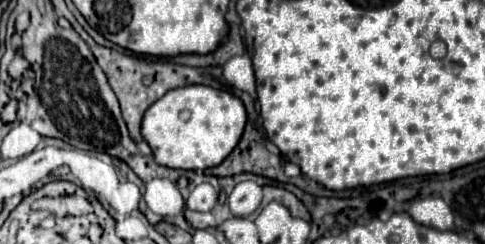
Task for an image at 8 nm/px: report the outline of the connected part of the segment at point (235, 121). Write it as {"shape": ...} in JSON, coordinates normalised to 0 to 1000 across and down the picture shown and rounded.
{"shape":[[[386,348],[353,365],[299,455],[291,553],[307,586],[328,676],[419,701],[452,676],[485,611],[505,496],[509,463],[493,398],[427,348]]]}

